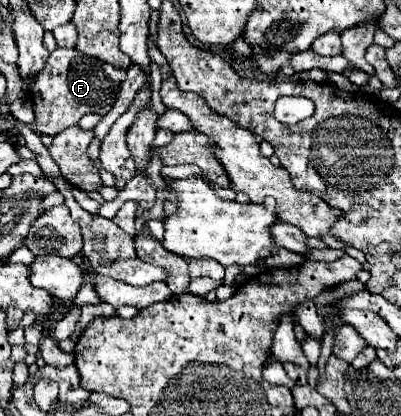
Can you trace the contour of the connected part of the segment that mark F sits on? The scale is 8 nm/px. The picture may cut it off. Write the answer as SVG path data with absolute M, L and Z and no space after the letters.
M66 47L52 51L44 71L38 73L38 79L30 91L32 95L28 95L36 113L34 125L28 127L36 133L46 133L54 137L64 129L76 125L84 113L106 115L118 97L124 77L126 77L124 69L116 69L104 61L88 57L78 49Z

